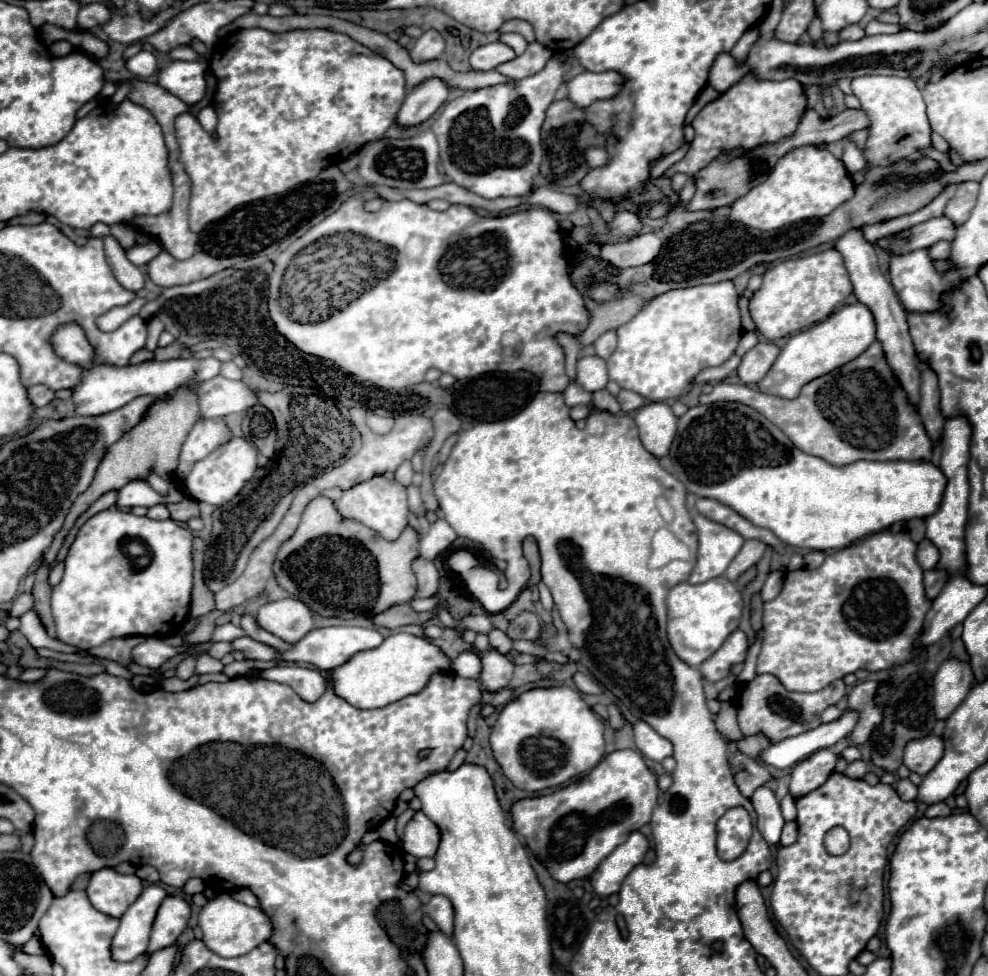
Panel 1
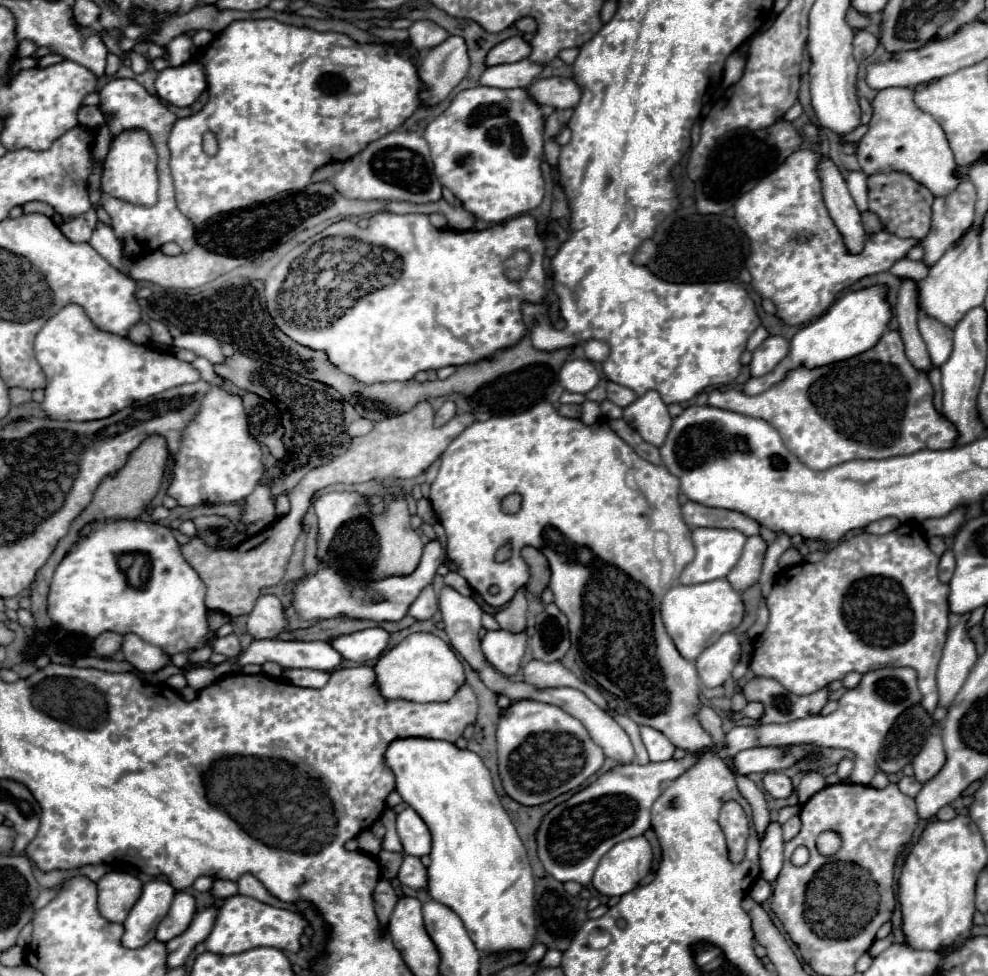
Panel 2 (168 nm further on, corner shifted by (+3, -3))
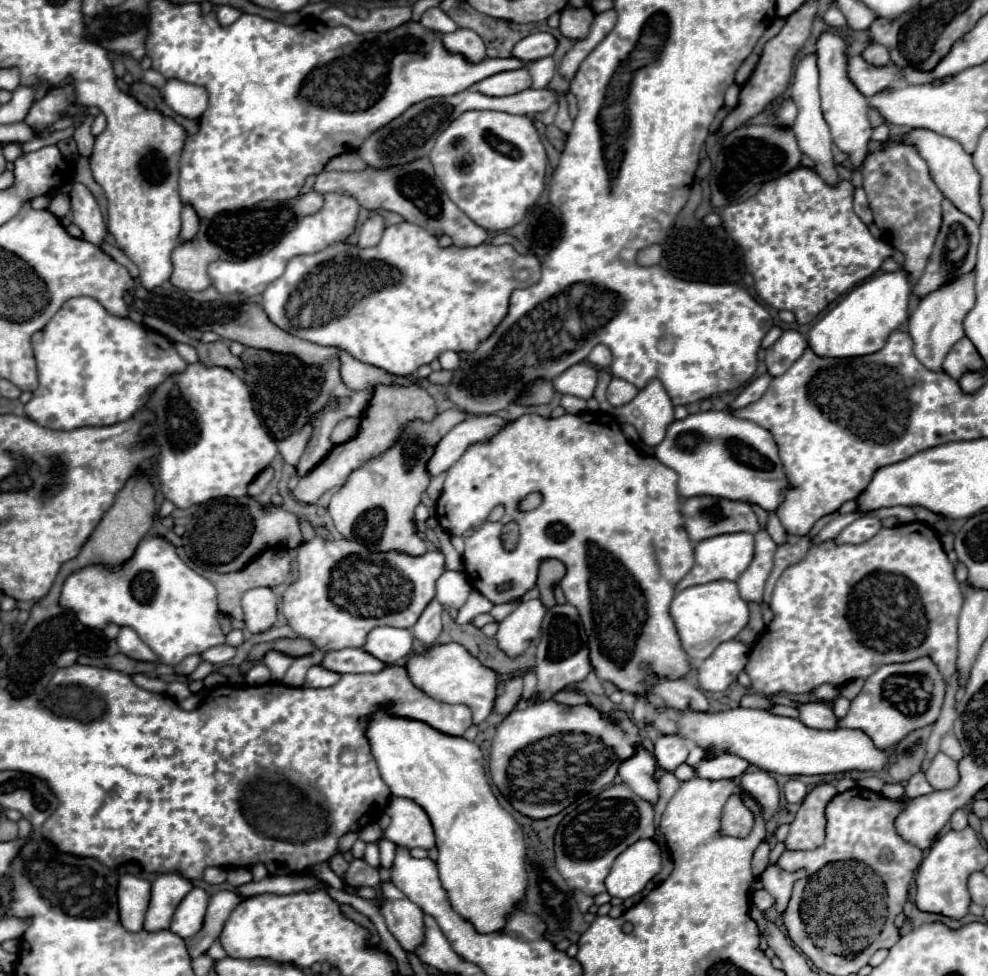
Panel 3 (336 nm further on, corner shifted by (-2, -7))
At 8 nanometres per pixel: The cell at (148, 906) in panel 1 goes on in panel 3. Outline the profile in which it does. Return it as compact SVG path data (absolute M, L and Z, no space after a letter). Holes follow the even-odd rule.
M178 873L158 875L158 879L152 883L152 899L144 917L144 931L156 933L168 929L178 903L190 889L192 883Z

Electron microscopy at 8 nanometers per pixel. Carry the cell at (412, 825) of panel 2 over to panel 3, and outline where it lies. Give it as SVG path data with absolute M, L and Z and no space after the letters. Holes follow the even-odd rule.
M392 797L386 807L386 813L392 817L392 823L388 829L381 829L377 823L370 823L360 829L358 837L365 843L378 839L390 839L396 845L404 845L406 849L434 847L432 823L424 813L424 809L418 807L414 801Z

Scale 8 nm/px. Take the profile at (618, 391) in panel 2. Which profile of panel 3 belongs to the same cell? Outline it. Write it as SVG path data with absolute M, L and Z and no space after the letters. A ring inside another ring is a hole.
M614 377L614 379L610 381L610 385L608 385L606 397L608 397L610 405L620 407L620 405L626 405L628 401L632 401L632 397L636 397L636 393L638 393L638 389L636 389L632 383Z

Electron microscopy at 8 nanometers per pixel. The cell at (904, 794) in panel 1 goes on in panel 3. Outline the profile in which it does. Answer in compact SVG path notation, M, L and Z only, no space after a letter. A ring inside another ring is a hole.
M916 773L916 775L912 775L912 777L906 781L904 791L906 791L906 795L908 795L908 797L912 797L912 799L914 799L914 797L920 797L920 795L932 793L934 789L932 789L932 785L926 781L924 773Z

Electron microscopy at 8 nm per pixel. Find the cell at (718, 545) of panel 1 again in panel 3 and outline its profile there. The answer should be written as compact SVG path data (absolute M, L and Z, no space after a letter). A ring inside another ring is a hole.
M726 533L724 537L710 537L708 541L696 543L696 563L690 573L676 585L676 591L682 591L692 585L710 583L718 579L736 581L740 573L750 565L754 557L754 535L752 533Z

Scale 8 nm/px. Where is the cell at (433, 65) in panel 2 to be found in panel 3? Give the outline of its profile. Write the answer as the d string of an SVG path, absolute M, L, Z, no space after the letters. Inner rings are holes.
M458 29L454 33L448 33L442 37L442 43L450 53L462 55L470 63L480 63L486 57L482 39L470 29Z

